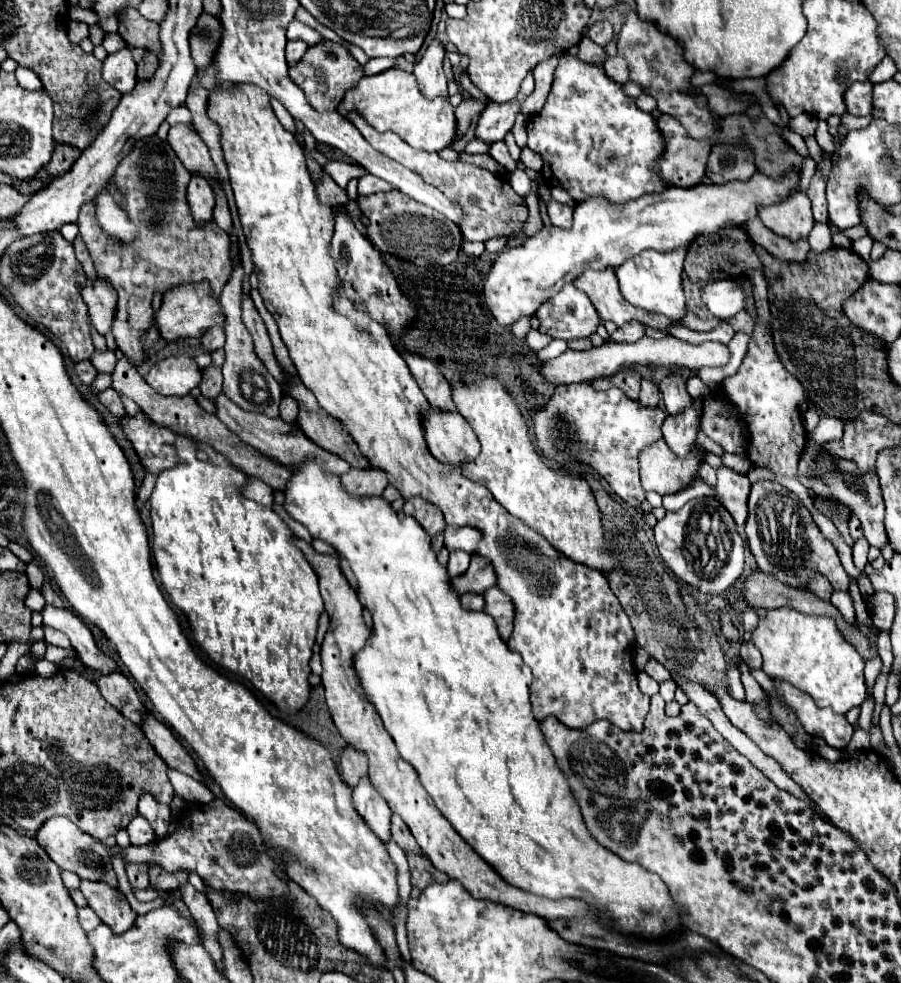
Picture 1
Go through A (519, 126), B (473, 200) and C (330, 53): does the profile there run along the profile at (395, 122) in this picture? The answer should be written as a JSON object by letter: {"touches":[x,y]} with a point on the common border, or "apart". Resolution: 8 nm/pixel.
{"A":"apart","B":{"touches":[389,130]},"C":{"touches":[347,90]}}

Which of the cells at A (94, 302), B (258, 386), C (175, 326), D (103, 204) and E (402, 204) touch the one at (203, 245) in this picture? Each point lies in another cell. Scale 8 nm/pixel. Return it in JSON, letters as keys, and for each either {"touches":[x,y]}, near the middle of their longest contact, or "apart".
{"A":{"touches":[116,297]},"B":{"touches":[228,279]},"C":{"touches":[194,282]},"D":{"touches":[108,233]},"E":"apart"}

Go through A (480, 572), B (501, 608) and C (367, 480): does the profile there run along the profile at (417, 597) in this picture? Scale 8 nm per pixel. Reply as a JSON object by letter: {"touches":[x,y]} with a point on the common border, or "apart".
{"A":{"touches":[454,587]},"B":{"touches":[494,624]},"C":{"touches":[354,493]}}

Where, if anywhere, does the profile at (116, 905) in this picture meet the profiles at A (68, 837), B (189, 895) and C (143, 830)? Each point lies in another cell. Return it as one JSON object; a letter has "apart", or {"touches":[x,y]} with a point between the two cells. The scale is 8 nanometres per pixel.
{"A":{"touches":[99,880]},"B":"apart","C":"apart"}

